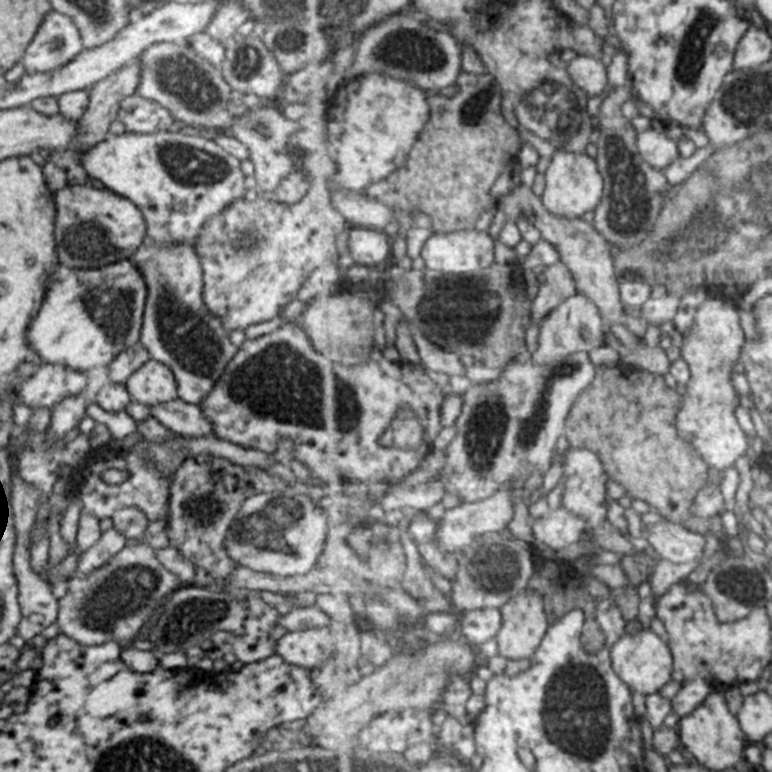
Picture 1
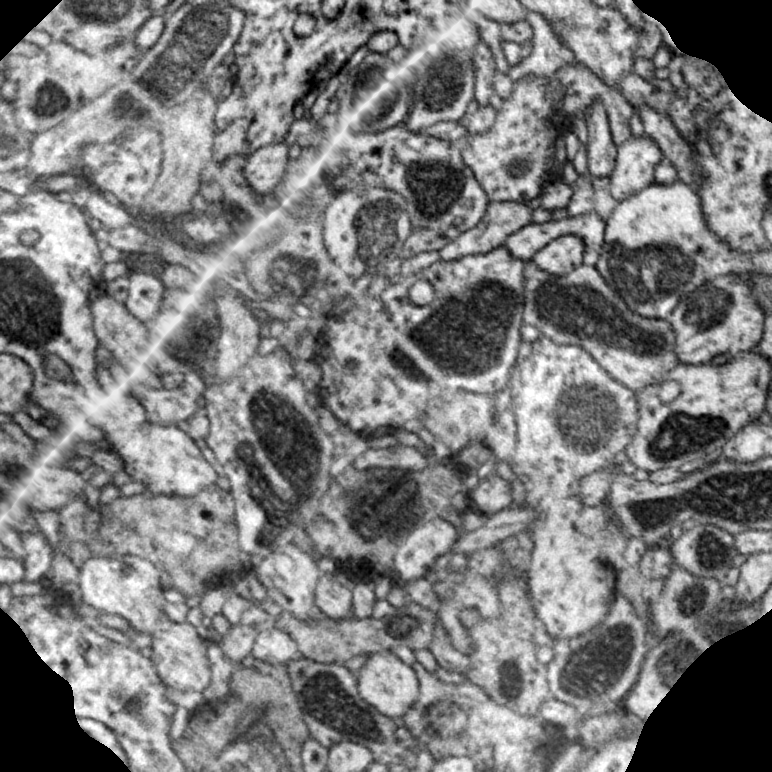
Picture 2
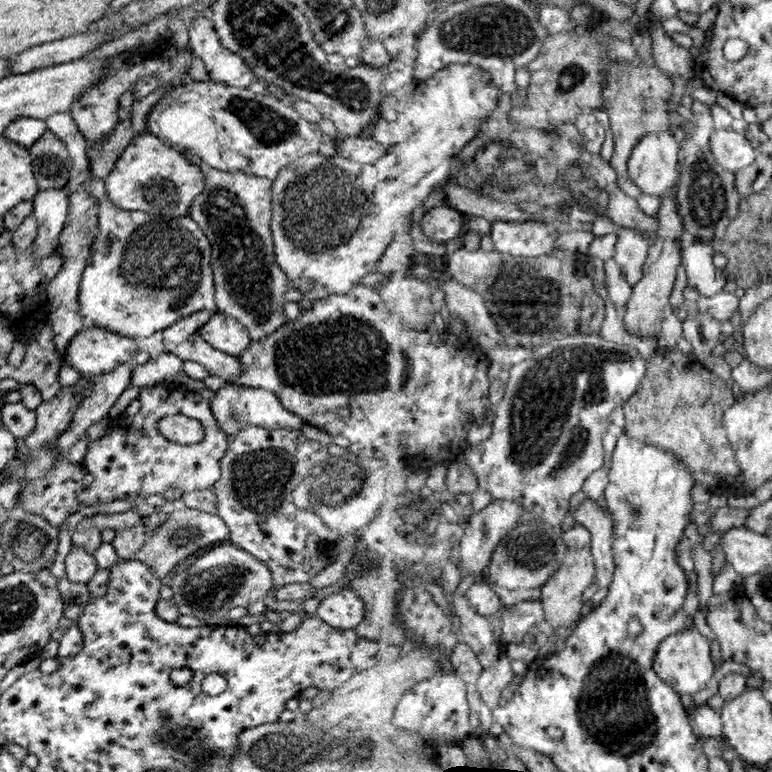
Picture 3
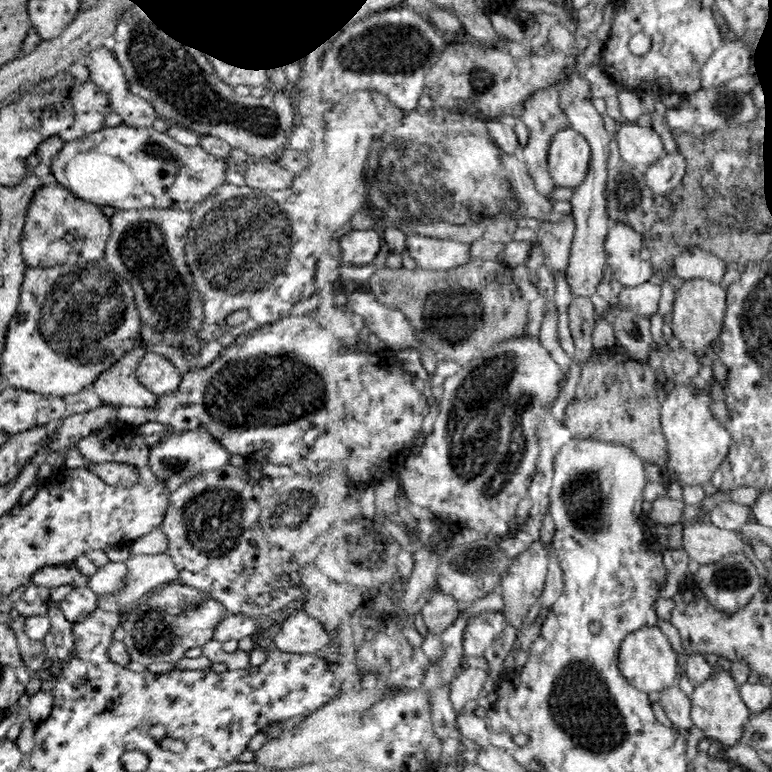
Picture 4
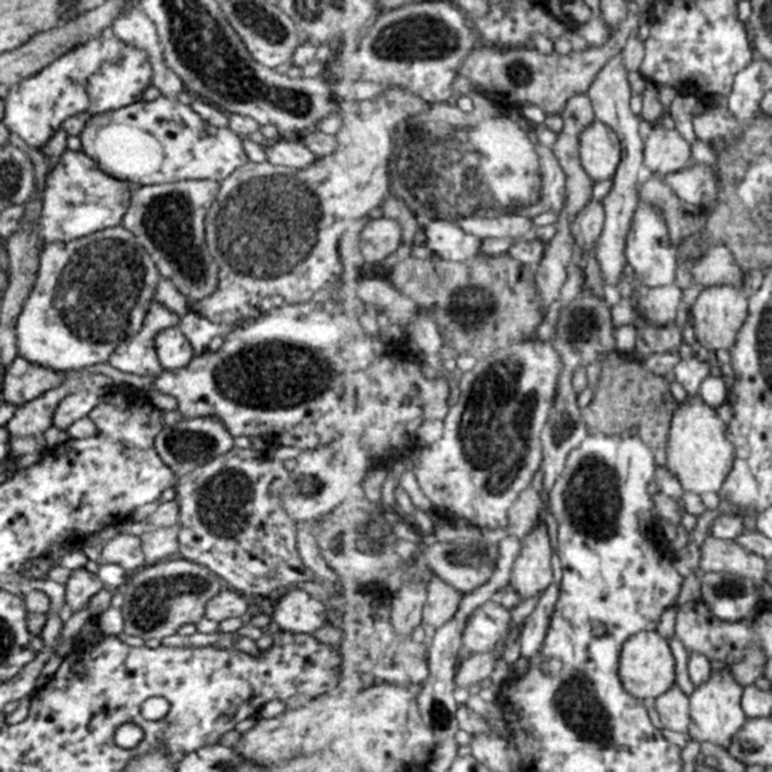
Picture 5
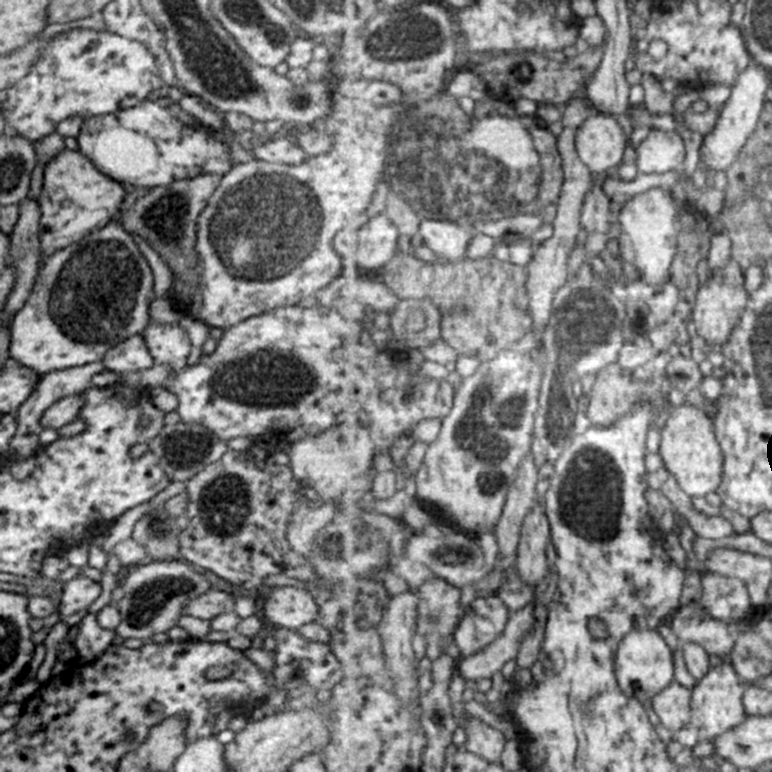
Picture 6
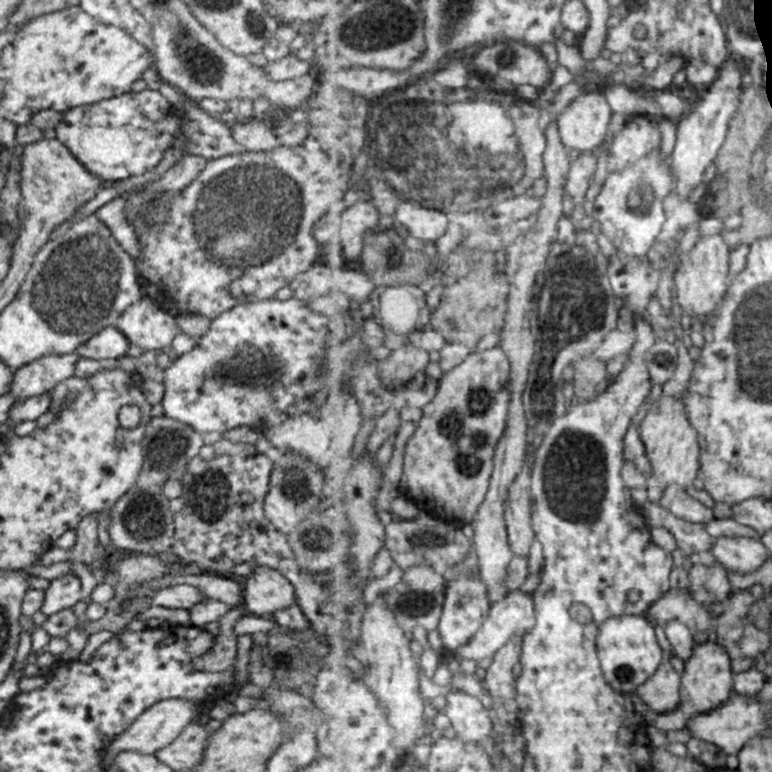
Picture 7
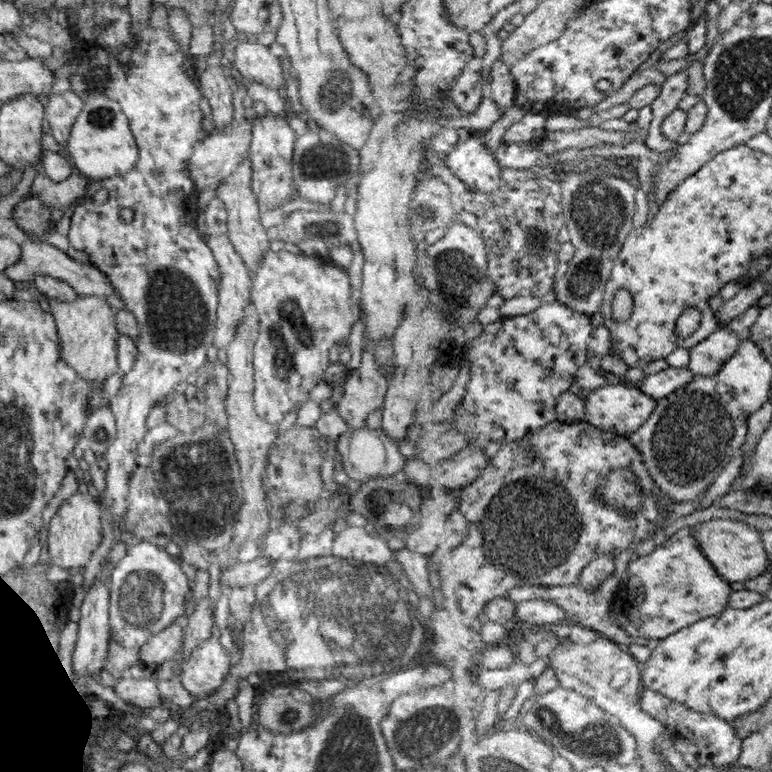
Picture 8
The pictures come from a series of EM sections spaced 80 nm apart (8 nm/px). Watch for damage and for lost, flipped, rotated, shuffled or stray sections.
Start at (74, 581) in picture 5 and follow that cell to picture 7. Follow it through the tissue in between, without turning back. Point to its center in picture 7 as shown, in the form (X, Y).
(64, 592)

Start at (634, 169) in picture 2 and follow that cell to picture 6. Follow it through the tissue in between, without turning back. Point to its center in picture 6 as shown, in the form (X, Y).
(5, 393)

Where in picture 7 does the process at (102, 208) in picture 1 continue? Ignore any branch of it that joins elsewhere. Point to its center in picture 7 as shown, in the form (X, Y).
(54, 186)

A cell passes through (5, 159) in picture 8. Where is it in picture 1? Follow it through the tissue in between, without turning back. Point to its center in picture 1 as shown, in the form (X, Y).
(713, 735)

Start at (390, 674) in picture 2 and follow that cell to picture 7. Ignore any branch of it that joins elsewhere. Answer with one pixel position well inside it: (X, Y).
(584, 127)

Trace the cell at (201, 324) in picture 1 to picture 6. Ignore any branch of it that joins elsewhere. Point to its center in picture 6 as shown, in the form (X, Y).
(166, 219)

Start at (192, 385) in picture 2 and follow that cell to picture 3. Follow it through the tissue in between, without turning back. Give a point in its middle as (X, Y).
(600, 521)

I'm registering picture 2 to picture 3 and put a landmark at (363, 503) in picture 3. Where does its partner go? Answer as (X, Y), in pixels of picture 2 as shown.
(344, 244)

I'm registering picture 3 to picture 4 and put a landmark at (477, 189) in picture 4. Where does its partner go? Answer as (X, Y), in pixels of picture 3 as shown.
(559, 178)

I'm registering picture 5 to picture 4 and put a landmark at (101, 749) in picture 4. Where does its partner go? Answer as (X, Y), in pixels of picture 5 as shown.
(98, 721)

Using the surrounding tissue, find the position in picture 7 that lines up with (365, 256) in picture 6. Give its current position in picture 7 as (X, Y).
(349, 244)

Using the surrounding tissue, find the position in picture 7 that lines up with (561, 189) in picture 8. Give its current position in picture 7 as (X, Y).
(174, 549)

